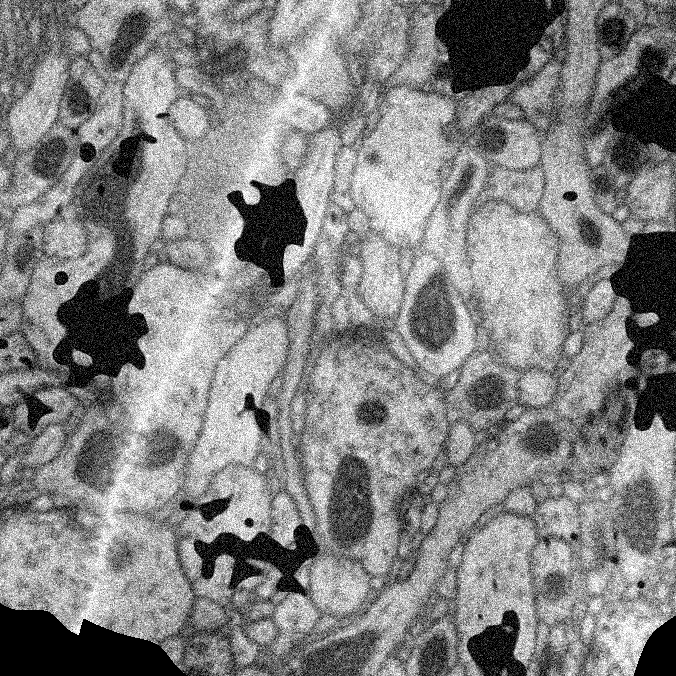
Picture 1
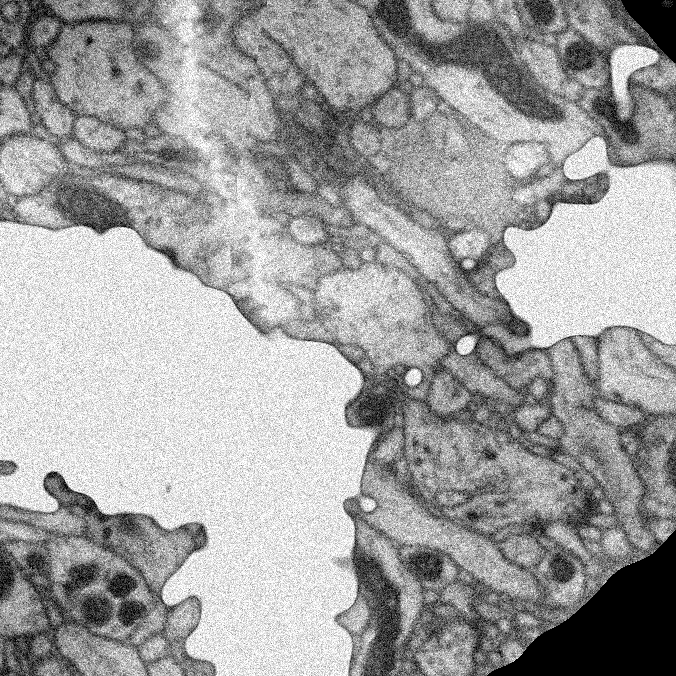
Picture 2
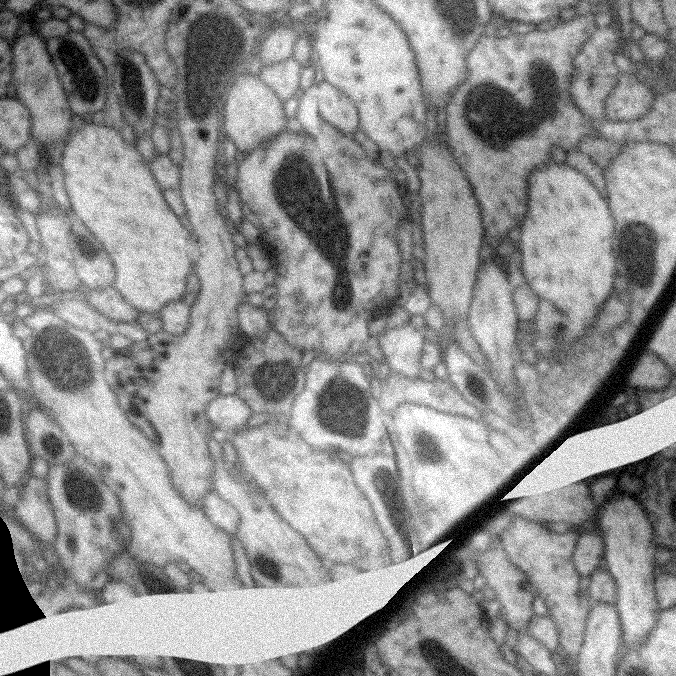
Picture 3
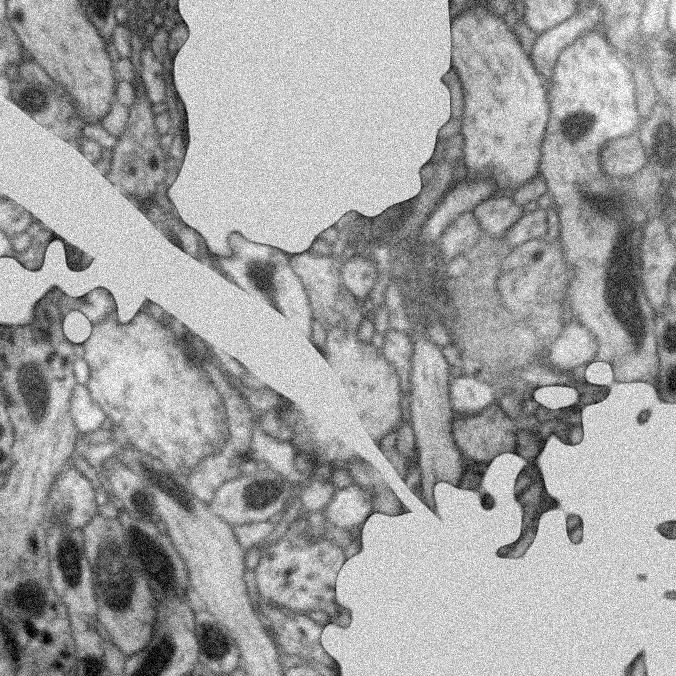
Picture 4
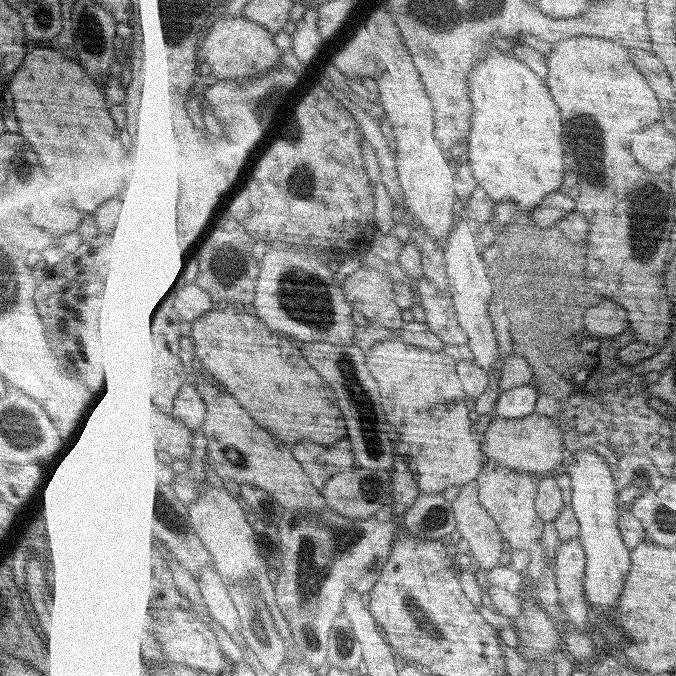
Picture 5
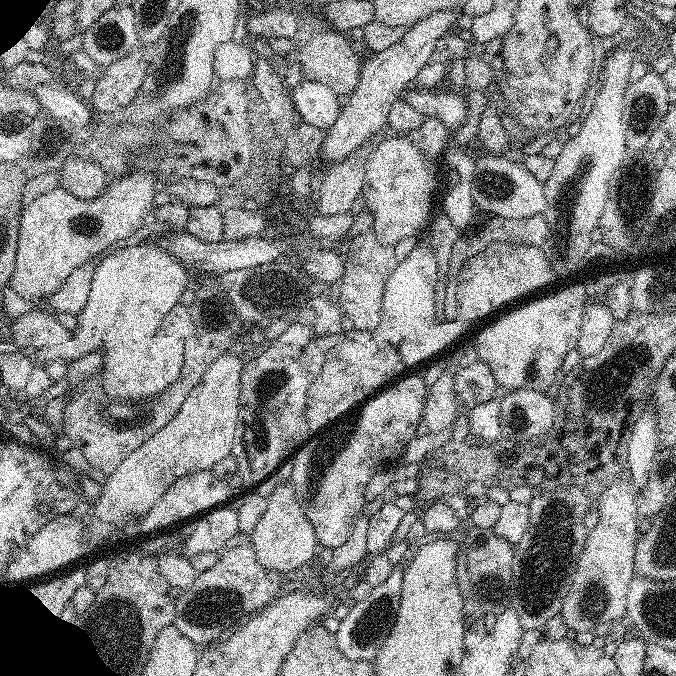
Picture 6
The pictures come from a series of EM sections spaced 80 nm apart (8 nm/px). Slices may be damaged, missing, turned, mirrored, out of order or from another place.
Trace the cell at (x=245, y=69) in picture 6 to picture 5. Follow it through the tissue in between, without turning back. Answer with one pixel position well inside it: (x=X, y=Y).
(x=604, y=320)

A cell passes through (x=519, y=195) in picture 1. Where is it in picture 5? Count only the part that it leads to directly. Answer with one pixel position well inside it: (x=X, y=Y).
(x=319, y=462)

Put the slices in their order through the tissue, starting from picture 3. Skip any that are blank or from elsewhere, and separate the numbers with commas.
3, 5, 1, 2, 4, 6

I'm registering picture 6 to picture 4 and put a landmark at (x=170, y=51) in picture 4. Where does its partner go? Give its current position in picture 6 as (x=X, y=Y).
(x=348, y=536)

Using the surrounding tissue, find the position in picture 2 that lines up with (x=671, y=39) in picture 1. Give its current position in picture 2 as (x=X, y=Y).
(x=400, y=615)

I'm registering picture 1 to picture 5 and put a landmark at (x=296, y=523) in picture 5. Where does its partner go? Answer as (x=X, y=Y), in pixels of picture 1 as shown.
(x=584, y=157)

